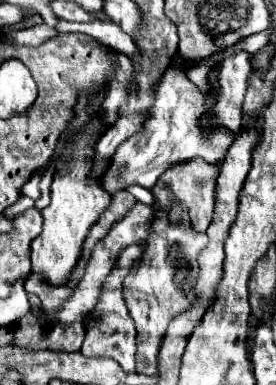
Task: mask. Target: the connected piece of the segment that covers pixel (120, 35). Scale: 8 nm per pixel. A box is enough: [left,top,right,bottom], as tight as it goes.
[56,19,136,55]

